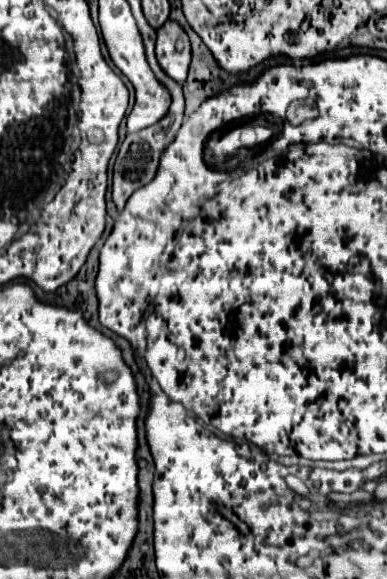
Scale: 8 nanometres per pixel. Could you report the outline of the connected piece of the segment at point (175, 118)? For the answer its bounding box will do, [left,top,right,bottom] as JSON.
[113,78,185,210]

